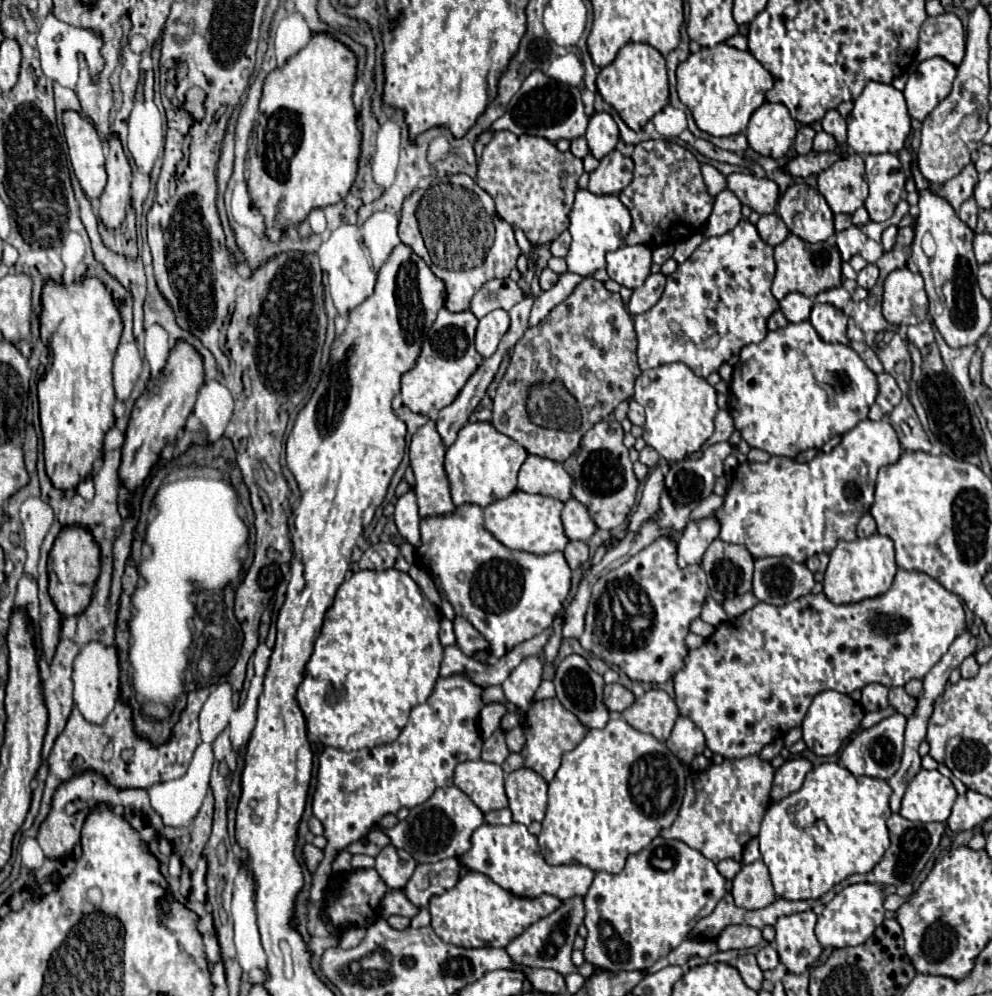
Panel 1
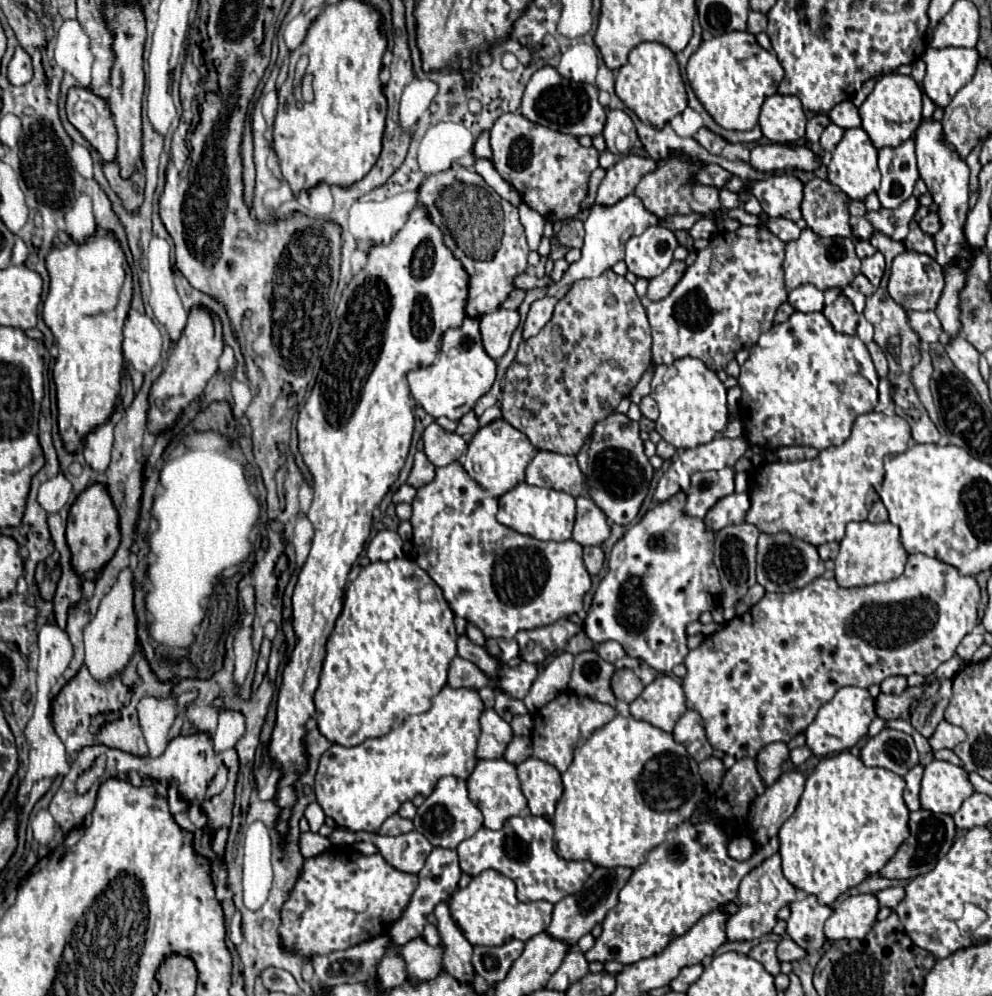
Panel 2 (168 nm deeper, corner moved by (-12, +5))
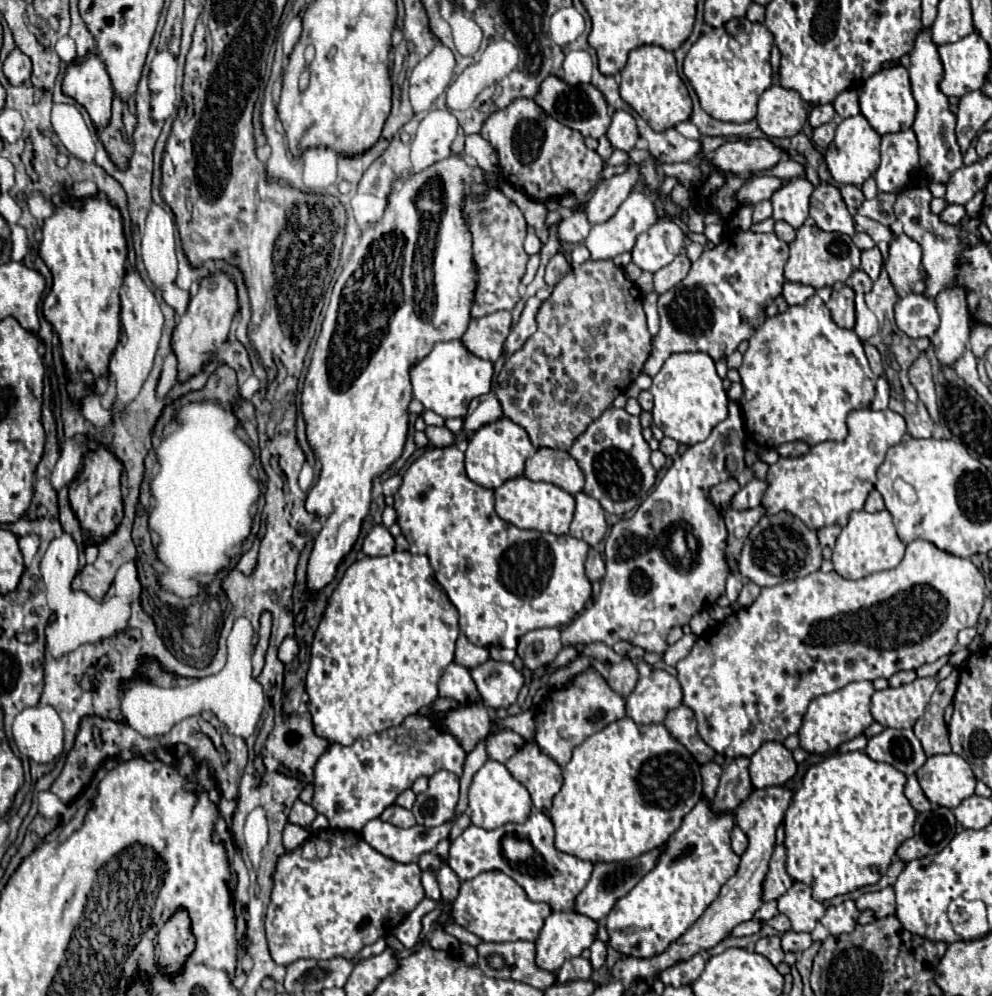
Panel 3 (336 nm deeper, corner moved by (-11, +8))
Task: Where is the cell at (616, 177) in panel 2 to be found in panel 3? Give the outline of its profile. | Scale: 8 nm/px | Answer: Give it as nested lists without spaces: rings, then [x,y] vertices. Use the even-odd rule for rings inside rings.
[[[630,164],[630,168],[624,174],[612,176],[612,178],[604,180],[600,186],[596,186],[596,190],[588,202],[588,208],[586,208],[588,222],[602,224],[602,222],[610,220],[616,214],[616,210],[620,208],[620,204],[632,192],[638,176],[640,176],[638,166]]]

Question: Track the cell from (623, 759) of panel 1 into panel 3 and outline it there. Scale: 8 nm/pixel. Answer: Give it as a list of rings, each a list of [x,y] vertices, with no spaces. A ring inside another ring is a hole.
[[[630,718],[612,722],[576,746],[562,776],[564,784],[558,796],[554,796],[554,806],[550,808],[550,820],[556,830],[554,846],[560,852],[590,862],[632,860],[658,848],[680,828],[684,816],[702,798],[700,766],[692,754],[670,736],[664,724],[638,726]]]

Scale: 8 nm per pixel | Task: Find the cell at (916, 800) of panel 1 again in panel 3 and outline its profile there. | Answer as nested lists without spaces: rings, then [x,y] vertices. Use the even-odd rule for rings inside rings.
[[[958,754],[930,756],[916,772],[916,778],[932,804],[956,808],[964,798],[974,794],[976,776],[970,764]]]

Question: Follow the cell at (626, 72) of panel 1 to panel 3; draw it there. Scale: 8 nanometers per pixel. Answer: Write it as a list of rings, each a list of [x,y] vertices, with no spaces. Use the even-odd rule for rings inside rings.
[[[640,46],[628,56],[622,70],[620,96],[652,126],[654,132],[664,132],[690,118],[692,100],[688,96],[686,84],[678,76],[674,54],[660,46]]]

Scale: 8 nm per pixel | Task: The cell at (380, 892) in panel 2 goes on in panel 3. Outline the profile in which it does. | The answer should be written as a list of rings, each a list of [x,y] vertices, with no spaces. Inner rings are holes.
[[[334,828],[310,832],[310,840],[318,848],[318,856],[312,860],[302,858],[300,848],[284,852],[272,872],[272,894],[266,912],[266,938],[268,950],[276,964],[288,966],[300,958],[330,960],[330,958],[354,958],[364,946],[374,944],[380,936],[392,932],[422,900],[424,888],[420,882],[422,870],[418,864],[400,864],[374,850],[358,832],[342,832]]]

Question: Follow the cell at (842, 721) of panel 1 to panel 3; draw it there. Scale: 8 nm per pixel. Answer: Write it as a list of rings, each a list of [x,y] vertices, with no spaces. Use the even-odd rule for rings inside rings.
[[[852,682],[844,686],[842,690],[836,690],[832,694],[822,694],[814,698],[804,714],[802,726],[798,730],[800,748],[808,754],[832,754],[840,744],[860,736],[872,722],[870,714],[870,698],[874,694],[872,682]]]

